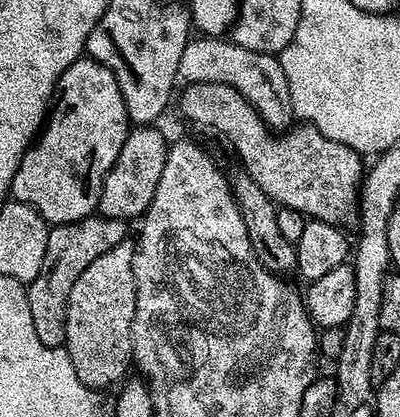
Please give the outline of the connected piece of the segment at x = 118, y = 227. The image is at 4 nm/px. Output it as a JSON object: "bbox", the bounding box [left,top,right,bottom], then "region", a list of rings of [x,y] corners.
{"bbox":[27,216,125,346],"region":[[[93,216],[77,222],[52,226],[46,240],[46,256],[42,256],[42,268],[32,282],[27,283],[30,316],[34,319],[34,332],[38,340],[47,346],[63,346],[66,336],[66,304],[70,300],[70,288],[74,280],[86,272],[90,260],[98,260],[102,252],[110,252],[114,244],[125,241],[125,223],[118,218]]]}

